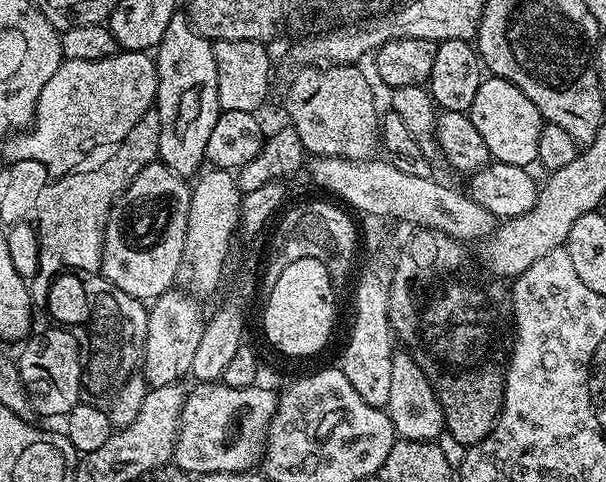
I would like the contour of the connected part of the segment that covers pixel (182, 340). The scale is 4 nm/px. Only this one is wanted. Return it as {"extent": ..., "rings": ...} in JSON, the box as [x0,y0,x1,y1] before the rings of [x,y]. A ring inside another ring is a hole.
{"extent":[142,289,206,388],"rings":[[[173,289],[162,293],[148,307],[148,332],[144,342],[142,374],[149,388],[180,383],[194,365],[194,352],[206,322],[206,311],[199,307],[197,300],[187,293]]]}

